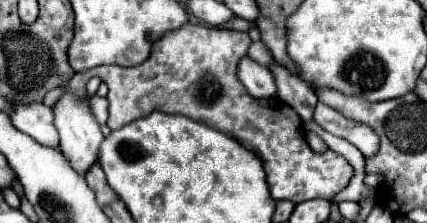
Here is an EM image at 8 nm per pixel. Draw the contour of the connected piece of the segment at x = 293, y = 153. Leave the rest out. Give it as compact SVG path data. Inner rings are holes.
M186 23L180 29L168 31L158 45L152 47L148 61L142 65L102 65L86 73L76 73L68 83L86 83L88 77L94 75L102 77L108 85L110 117L106 125L110 129L120 129L130 121L148 117L152 111L180 113L230 135L252 151L264 163L270 195L276 201L288 199L302 203L318 197L332 199L354 177L352 165L330 149L314 153L306 143L304 123L290 105L284 105L280 99L254 99L246 93L236 77L236 65L246 55L250 43L248 33Z

